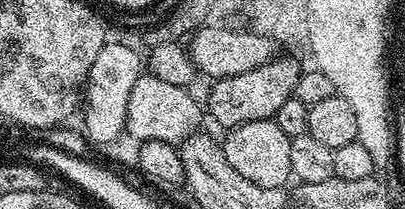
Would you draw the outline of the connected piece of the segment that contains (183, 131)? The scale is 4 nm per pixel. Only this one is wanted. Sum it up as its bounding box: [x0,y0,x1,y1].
[124,73,203,145]

